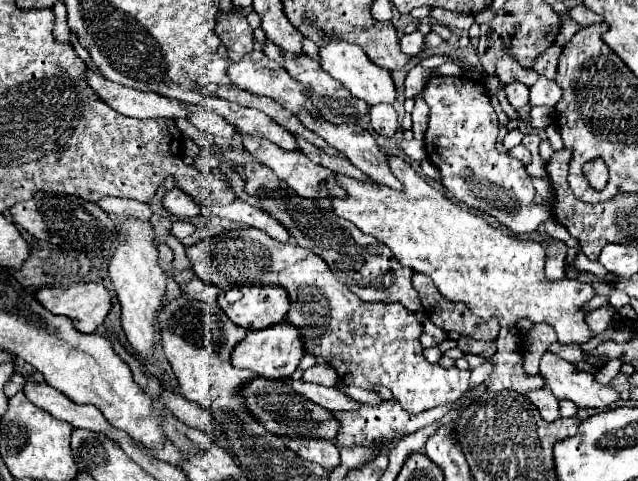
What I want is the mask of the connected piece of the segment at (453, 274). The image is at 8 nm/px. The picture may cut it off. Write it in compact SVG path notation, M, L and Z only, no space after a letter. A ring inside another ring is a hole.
M389 156L389 164L397 180L405 184L403 192L337 176L349 198L331 200L333 212L353 222L363 234L371 234L389 246L401 266L427 274L445 298L463 302L481 318L499 316L499 324L507 328L515 326L521 318L533 324L547 322L555 328L559 344L583 344L591 340L585 322L587 314L583 312L583 306L595 296L589 284L569 278L547 280L543 272L545 248L539 242L523 240L489 226L485 218L427 184L407 160Z

